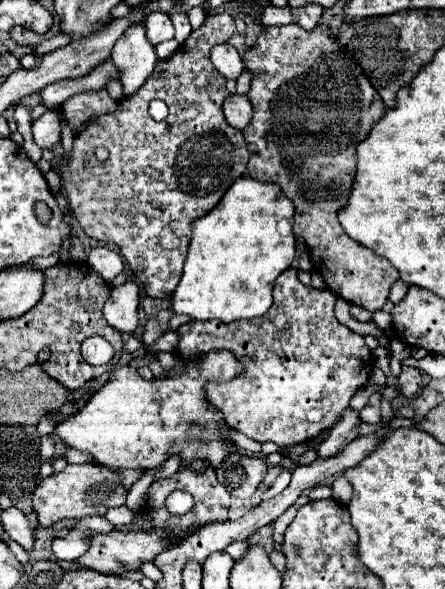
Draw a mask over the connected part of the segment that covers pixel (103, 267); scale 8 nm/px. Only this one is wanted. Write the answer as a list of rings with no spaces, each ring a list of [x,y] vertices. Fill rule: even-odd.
[[[92,246],[90,254],[88,254],[88,264],[106,282],[112,282],[112,278],[116,278],[124,270],[124,262],[122,262],[120,254],[116,254],[108,246]]]

